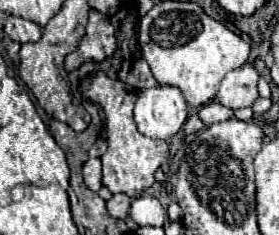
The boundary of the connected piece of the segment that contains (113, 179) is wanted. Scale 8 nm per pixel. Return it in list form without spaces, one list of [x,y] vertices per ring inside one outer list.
[[[99,71],[83,79],[83,95],[91,101],[98,102],[105,111],[105,124],[103,137],[108,149],[101,157],[103,161],[103,185],[111,193],[125,193],[131,199],[139,197],[143,191],[147,191],[155,183],[155,171],[167,161],[169,157],[169,145],[163,139],[149,139],[137,131],[137,125],[133,119],[133,110],[137,100],[137,91],[118,78],[111,79]]]

